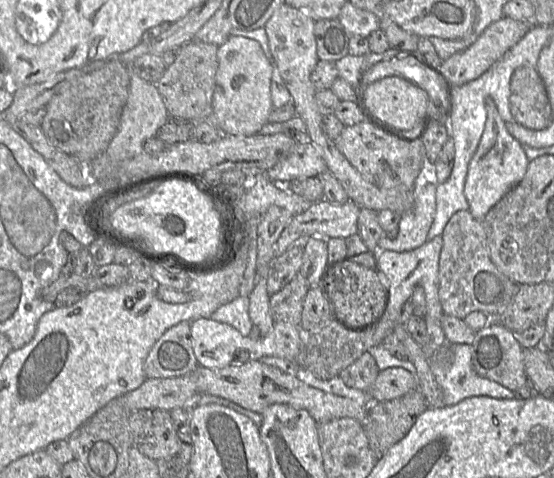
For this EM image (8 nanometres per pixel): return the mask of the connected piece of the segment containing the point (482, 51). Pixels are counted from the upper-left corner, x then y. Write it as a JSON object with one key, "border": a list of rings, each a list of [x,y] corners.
{"border":[[[502,17],[500,20],[490,24],[470,47],[444,60],[439,68],[435,67],[448,100],[451,99],[450,87],[461,86],[477,79],[498,61],[506,51],[518,43],[535,25],[534,17],[533,21],[519,21],[509,17]]]}

